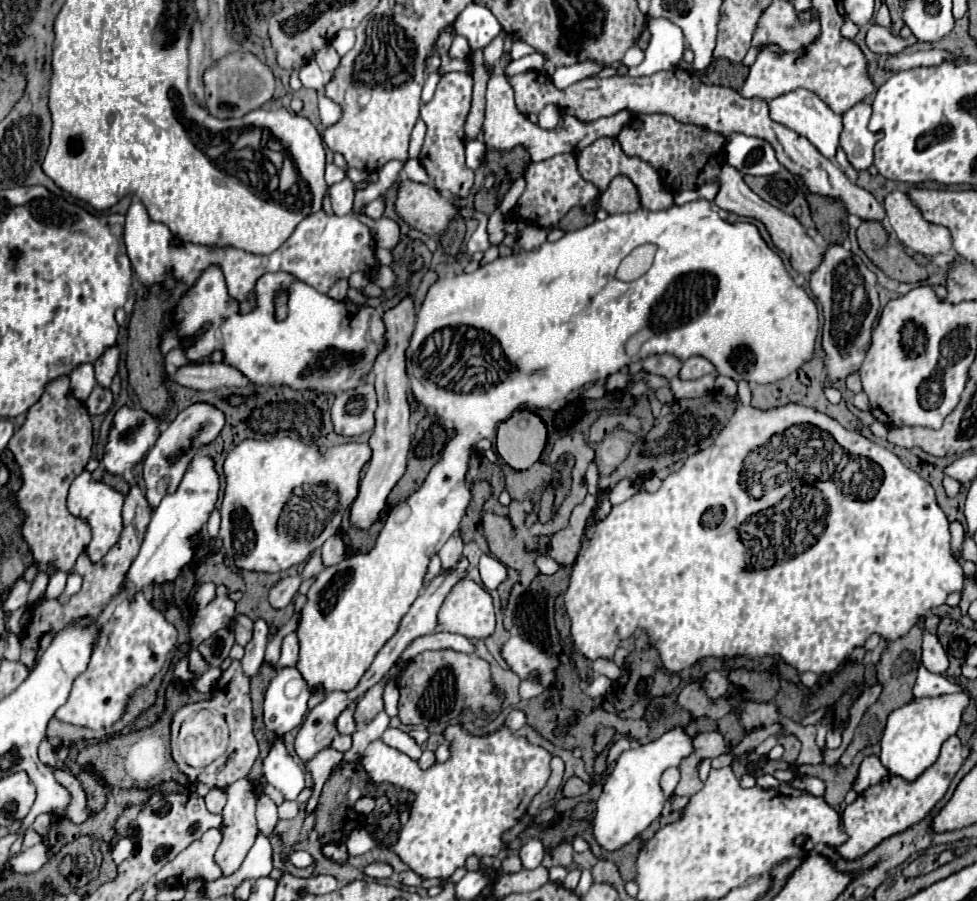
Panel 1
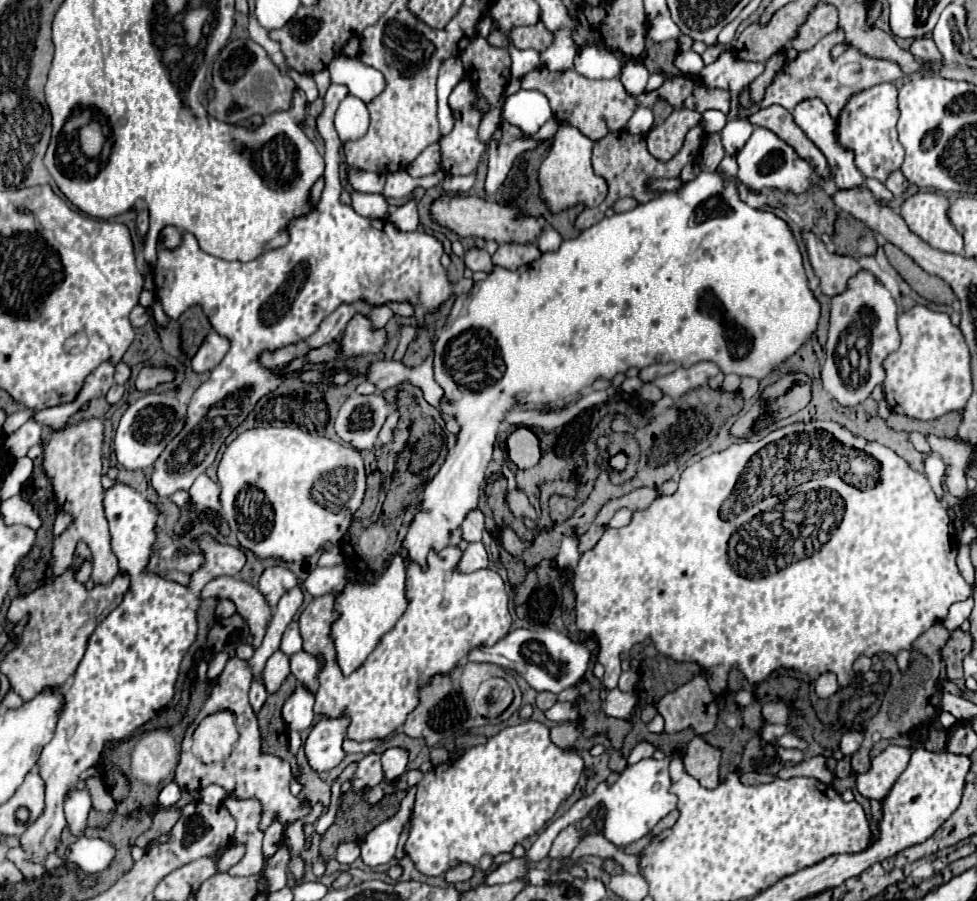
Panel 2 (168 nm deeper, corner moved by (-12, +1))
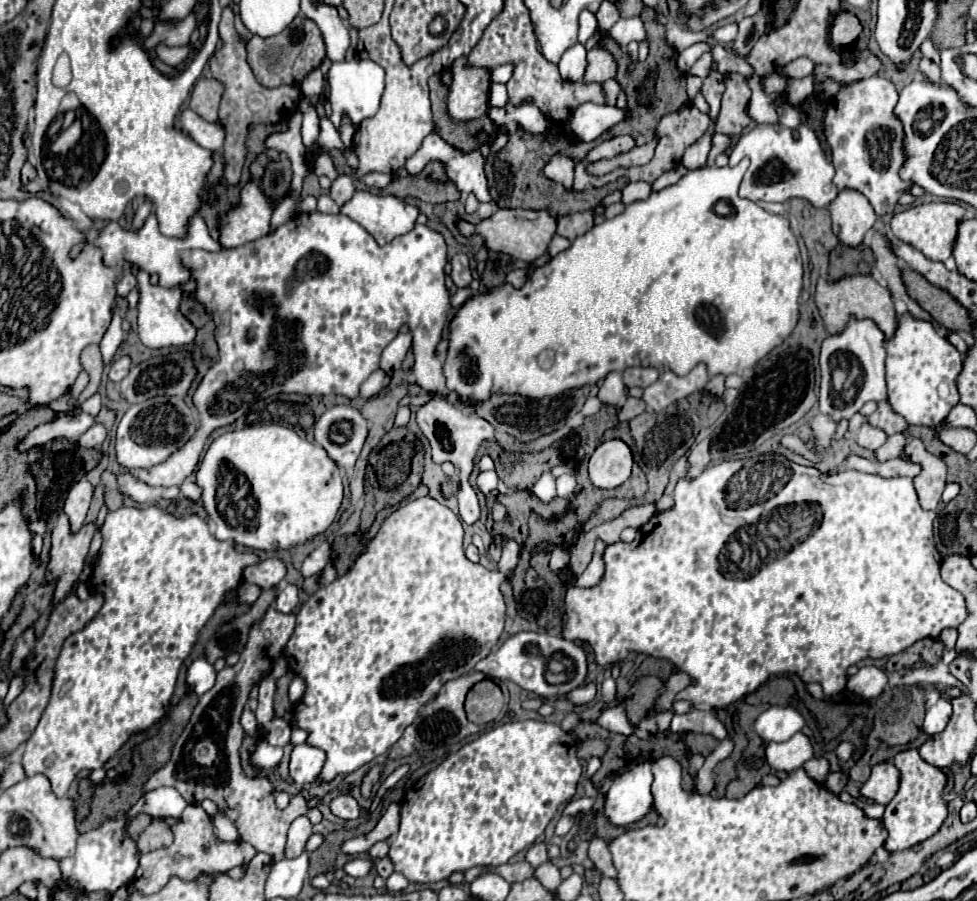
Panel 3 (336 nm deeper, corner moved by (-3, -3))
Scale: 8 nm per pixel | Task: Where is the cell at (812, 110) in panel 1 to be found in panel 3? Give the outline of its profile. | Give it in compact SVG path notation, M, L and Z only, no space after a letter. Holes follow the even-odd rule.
M841 189L829 203L829 213L833 219L833 233L839 237L839 241L851 247L859 245L863 235L877 221L869 201L865 201L865 197L861 197L861 193L855 189Z

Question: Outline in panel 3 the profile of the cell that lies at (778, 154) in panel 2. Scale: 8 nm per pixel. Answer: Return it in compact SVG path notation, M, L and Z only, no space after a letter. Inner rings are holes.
M785 107L785 113L775 125L757 125L743 133L729 155L729 165L737 165L743 157L749 157L749 169L739 185L739 193L751 201L787 201L801 197L811 201L813 207L827 207L837 195L837 185L833 185L833 165L825 159L819 139L813 129L801 123L801 115L795 107ZM793 131L799 131L799 141L793 139Z

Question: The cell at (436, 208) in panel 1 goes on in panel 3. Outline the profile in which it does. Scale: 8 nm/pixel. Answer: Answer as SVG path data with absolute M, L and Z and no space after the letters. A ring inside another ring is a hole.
M497 209L491 217L479 221L477 225L465 219L457 221L457 229L463 237L479 235L485 241L487 249L505 253L519 261L533 261L541 257L547 251L547 245L555 233L555 227L557 227L557 221L547 211L527 211L527 209ZM541 229L543 229L543 237L541 237Z

